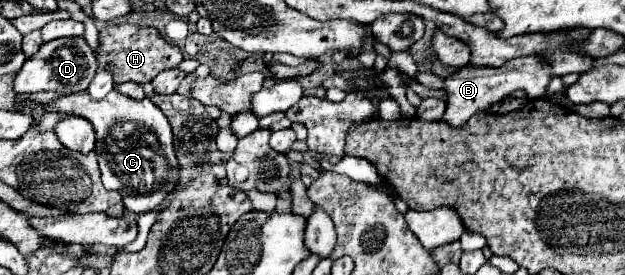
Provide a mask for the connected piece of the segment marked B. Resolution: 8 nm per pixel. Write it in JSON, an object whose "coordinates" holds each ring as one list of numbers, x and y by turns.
{"coordinates":[[521,56,499,68,465,66,443,80,443,90,447,92,447,110,443,120,449,122,451,126,463,126,475,112,487,110,491,104,501,102,505,96,519,88,525,90,529,98,541,98,545,94,547,84,553,78,551,68,553,68,551,62,547,62,541,56]]}

